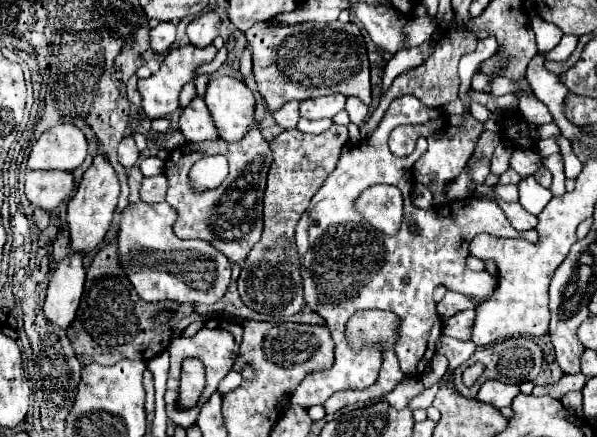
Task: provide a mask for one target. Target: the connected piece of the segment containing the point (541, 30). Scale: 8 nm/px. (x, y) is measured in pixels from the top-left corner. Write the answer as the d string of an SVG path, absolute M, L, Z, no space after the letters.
M539 16L531 18L531 26L533 26L535 38L537 38L539 54L551 52L559 44L559 40L563 36L563 32L555 24L545 24Z

